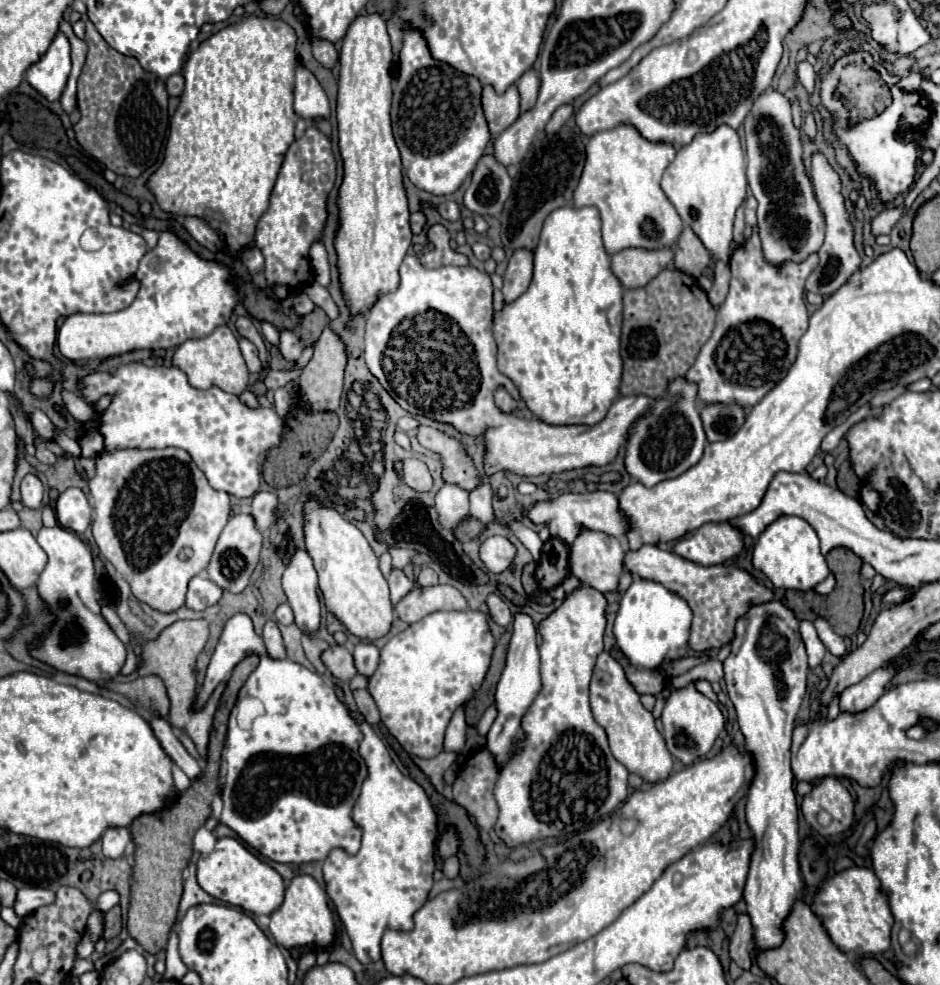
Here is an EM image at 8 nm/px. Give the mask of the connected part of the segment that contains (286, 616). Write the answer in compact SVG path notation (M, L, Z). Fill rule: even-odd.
M280 604L276 610L276 622L278 624L294 624L294 614L288 604Z

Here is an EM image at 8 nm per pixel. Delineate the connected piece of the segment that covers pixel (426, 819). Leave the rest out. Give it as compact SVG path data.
M352 714L352 716L358 720L364 732L360 754L368 766L368 778L364 780L360 798L352 810L354 822L362 828L362 846L354 856L338 848L332 850L330 856L324 860L324 882L326 882L326 894L334 902L338 918L352 940L352 950L356 958L362 964L368 964L368 962L380 960L380 938L384 930L414 928L412 914L426 902L428 892L434 884L432 874L434 874L434 844L438 840L438 818L426 792L412 778L404 776L396 768L396 764L388 756L384 742L374 734L372 726L366 724L366 720L360 714Z

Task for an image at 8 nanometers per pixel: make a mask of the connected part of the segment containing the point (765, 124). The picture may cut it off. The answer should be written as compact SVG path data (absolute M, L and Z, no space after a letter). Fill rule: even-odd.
M768 90L766 94L762 94L754 102L752 112L744 120L744 134L746 134L746 158L748 158L746 174L748 174L748 186L758 200L758 228L760 228L764 256L772 264L780 264L784 260L802 262L808 258L808 254L818 252L818 248L822 246L824 220L822 220L820 206L814 198L812 184L804 174L800 130L796 130L792 124L788 98L782 96L780 92L774 92L774 90Z

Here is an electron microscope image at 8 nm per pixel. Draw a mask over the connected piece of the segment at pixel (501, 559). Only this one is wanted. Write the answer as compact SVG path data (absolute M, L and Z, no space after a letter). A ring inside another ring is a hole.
M490 536L480 544L478 556L490 574L502 574L510 568L516 556L516 546L506 536Z

